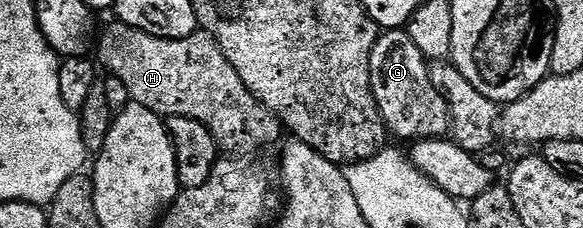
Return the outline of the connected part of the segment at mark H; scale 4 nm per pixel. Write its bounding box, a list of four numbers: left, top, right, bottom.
[97,21,284,156]

